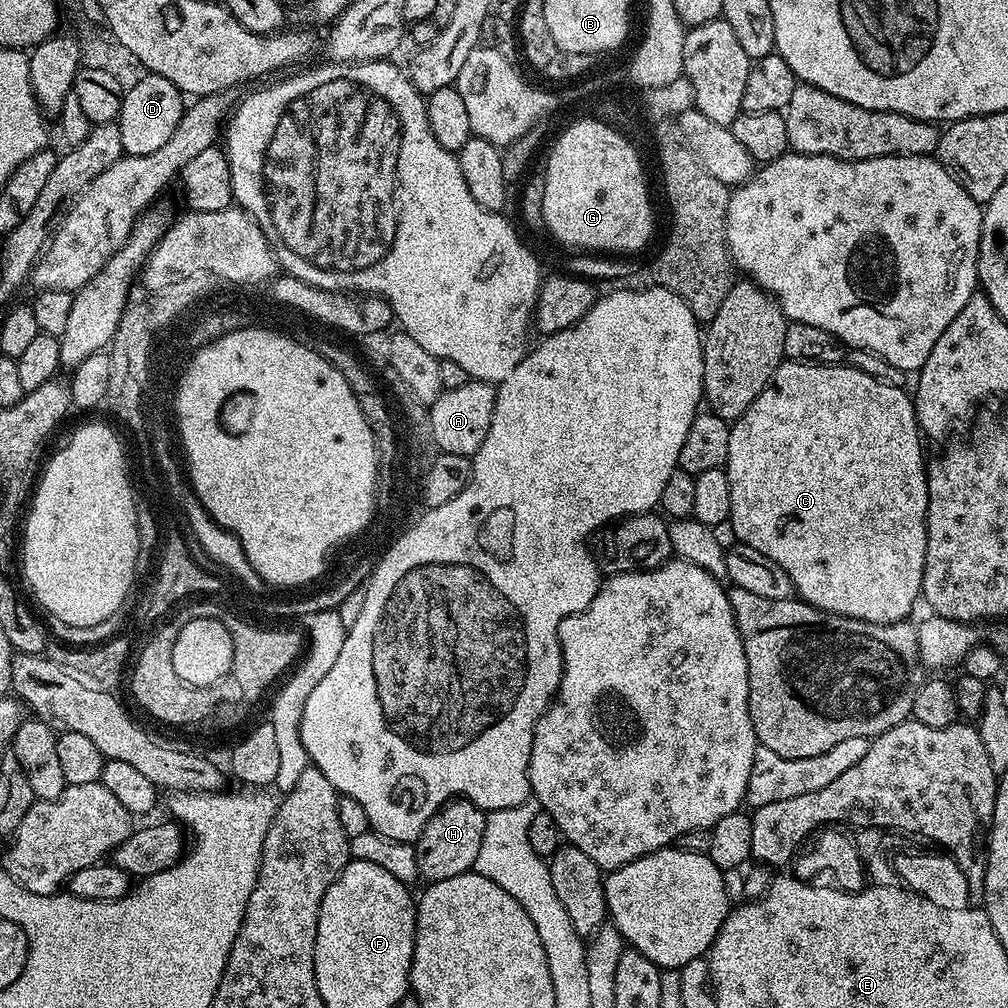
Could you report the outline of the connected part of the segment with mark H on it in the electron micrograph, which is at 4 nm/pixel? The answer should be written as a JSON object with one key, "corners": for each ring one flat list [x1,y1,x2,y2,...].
{"corners":[[456,798,439,808,430,822,426,822,422,834,415,841,421,877,431,882,473,871,478,850,482,847,482,830,486,830,486,812,472,800]]}

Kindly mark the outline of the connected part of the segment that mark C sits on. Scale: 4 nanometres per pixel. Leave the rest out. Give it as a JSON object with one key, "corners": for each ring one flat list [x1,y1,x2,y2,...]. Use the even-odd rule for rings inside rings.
{"corners":[[785,359,784,363,778,366,778,370,774,370,774,374,768,385,762,390,762,394,758,394,758,398,754,398,754,402,750,402,748,409,734,421,734,426,730,427,730,454,726,465,728,481,730,482,730,514,728,518,734,526,737,541,746,546,754,546,754,550,758,550,758,554,770,558,770,562,778,562,778,566,782,566,782,570,786,570,786,574,791,578,795,595,804,603,812,604,824,612,833,612,848,618,858,618,862,622,899,624,909,619,908,615,911,614,916,600,918,604,921,599,924,586,924,563,926,562,926,538,928,537,928,470,926,459,924,460,924,448,920,445,922,433,919,424,916,423,916,406,913,397,909,393,907,396,906,393,907,391,904,388,895,388,878,378,870,378,870,374,862,374,862,370,849,368,847,363,799,364,793,360]]}

